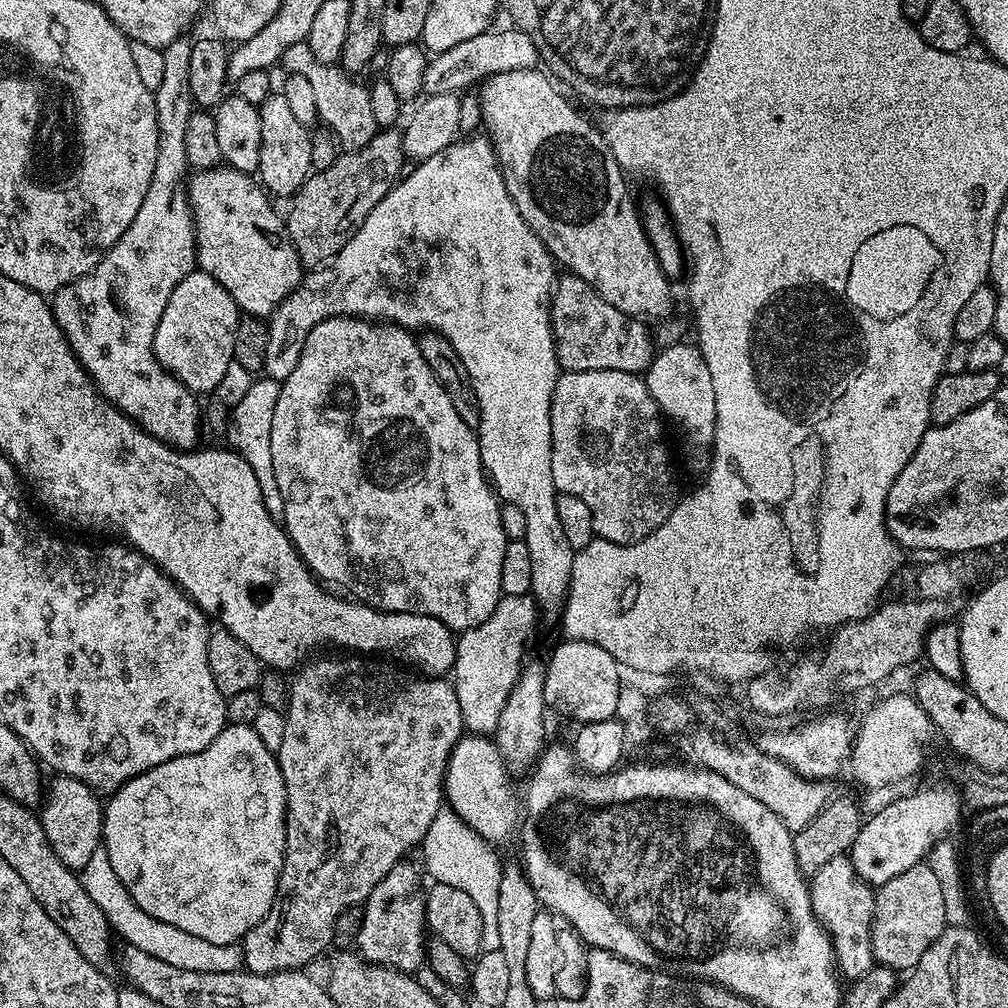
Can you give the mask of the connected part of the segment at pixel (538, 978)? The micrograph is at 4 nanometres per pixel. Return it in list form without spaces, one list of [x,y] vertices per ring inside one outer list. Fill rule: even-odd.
[[[537,911],[530,930],[530,950],[526,953],[526,982],[530,982],[537,1001],[577,1000],[584,994],[587,970],[586,945],[574,925],[557,912]]]

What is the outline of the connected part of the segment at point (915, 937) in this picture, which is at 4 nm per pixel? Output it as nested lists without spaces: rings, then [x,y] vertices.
[[[921,862],[910,866],[910,870],[902,870],[902,874],[890,878],[890,882],[879,885],[875,893],[870,930],[873,961],[886,968],[911,970],[945,930],[946,906],[942,899],[942,886],[934,870],[930,870],[926,862]]]

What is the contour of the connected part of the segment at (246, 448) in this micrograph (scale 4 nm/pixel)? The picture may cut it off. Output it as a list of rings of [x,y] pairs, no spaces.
[[[260,378],[253,381],[251,388],[242,397],[242,401],[231,409],[230,414],[230,442],[233,451],[239,453],[249,463],[254,475],[258,478],[258,486],[262,486],[262,498],[266,502],[266,510],[270,515],[280,518],[284,514],[284,503],[282,502],[282,490],[278,489],[278,478],[274,477],[274,462],[271,461],[271,427],[274,420],[274,408],[278,402],[281,383],[277,380]]]

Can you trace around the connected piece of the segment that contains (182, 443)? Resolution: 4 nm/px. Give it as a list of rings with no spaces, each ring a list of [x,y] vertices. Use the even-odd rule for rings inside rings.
[[[181,38],[170,42],[162,51],[164,53],[164,63],[162,65],[162,83],[158,85],[158,90],[154,93],[156,98],[156,121],[158,122],[158,162],[154,162],[154,178],[150,178],[150,190],[146,190],[146,198],[142,198],[142,206],[138,209],[138,214],[134,214],[134,222],[126,226],[126,234],[114,242],[114,246],[82,278],[70,282],[66,286],[59,288],[51,297],[52,313],[58,322],[58,326],[64,332],[64,337],[76,355],[76,361],[88,372],[89,378],[96,383],[96,389],[100,391],[104,399],[109,400],[120,412],[124,412],[135,422],[137,428],[148,432],[154,438],[161,440],[163,444],[169,444],[172,448],[181,450],[192,450],[201,443],[200,440],[200,404],[197,393],[192,392],[182,381],[177,380],[175,376],[164,369],[156,360],[156,355],[152,349],[154,334],[158,330],[158,322],[162,318],[162,310],[166,310],[166,302],[170,302],[170,294],[174,294],[174,286],[182,282],[197,267],[196,262],[196,224],[192,221],[192,207],[188,205],[188,189],[186,187],[186,177],[189,175],[188,159],[186,158],[186,126],[190,122],[194,111],[194,101],[192,91],[190,90],[190,50],[192,49],[192,40]]]

